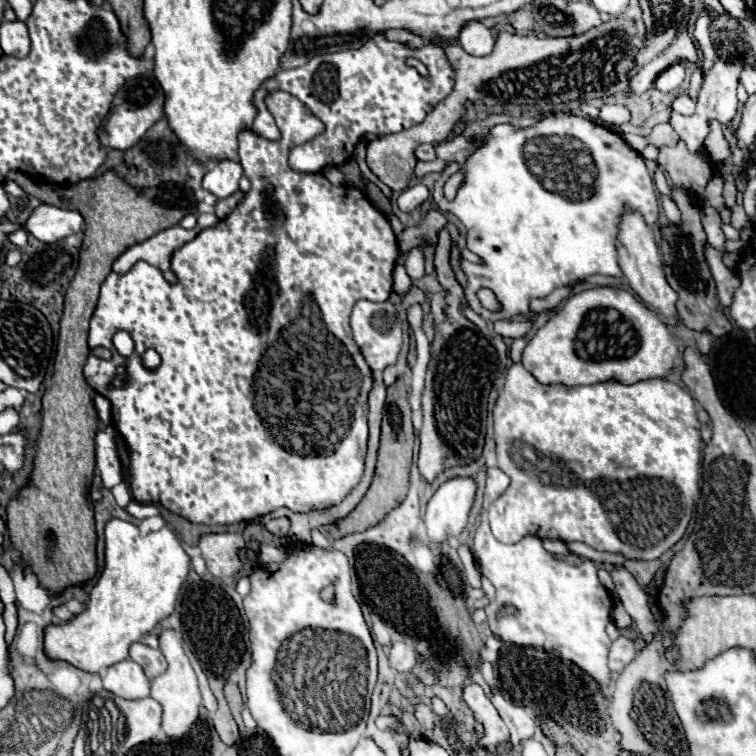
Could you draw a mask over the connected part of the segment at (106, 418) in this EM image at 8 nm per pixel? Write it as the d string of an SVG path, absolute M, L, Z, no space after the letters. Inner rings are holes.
M96 393L94 397L94 405L100 419L99 428L102 429L111 423L111 405L107 398Z

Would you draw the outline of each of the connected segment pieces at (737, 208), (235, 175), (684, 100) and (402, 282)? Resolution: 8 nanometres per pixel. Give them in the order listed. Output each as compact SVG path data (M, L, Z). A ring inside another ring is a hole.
M743 194L737 196L737 204L731 208L731 226L737 228L737 230L749 226L749 218L747 218L747 214L743 210Z
M221 160L215 164L203 178L203 188L215 194L217 198L229 198L239 190L239 178L243 176L243 168L239 162Z
M679 94L679 96L675 96L673 110L683 114L683 116L691 116L695 112L695 102L687 94Z
M395 266L393 268L393 292L399 296L399 298L405 298L411 290L411 280L405 272L403 266Z

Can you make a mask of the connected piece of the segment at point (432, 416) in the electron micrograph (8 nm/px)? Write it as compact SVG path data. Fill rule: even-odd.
M443 228L435 246L435 272L443 290L455 290L453 298L449 292L449 316L435 326L435 338L431 342L431 360L425 376L423 390L423 428L419 448L419 472L425 482L433 482L443 470L465 466L481 458L485 442L485 420L487 420L487 396L495 378L507 366L507 348L501 336L485 338L477 326L473 326L461 312L457 302L463 302L457 290L463 290L455 280L449 266L451 238Z

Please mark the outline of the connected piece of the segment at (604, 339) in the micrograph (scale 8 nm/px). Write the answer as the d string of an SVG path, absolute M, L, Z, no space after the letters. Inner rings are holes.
M587 288L583 292L573 294L565 308L561 308L549 322L535 332L535 336L527 342L523 350L523 366L527 372L535 376L541 384L565 384L565 386L579 386L579 384L599 384L615 380L619 384L635 384L641 380L663 378L677 358L679 350L673 342L673 336L655 312L651 312L637 296L621 288ZM577 352L589 352L589 360L577 356Z

